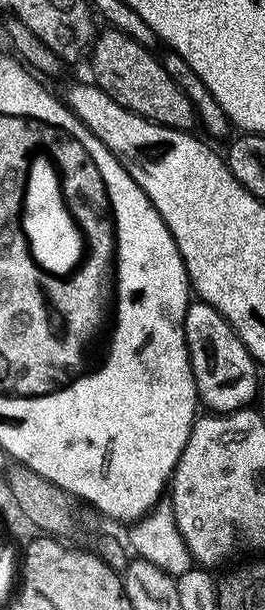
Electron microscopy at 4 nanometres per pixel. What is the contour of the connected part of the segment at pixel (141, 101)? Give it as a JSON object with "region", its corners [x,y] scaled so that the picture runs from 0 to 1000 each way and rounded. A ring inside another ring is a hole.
{"region":[[[430,48],[377,49],[343,72],[336,98],[358,121],[355,141],[377,143],[415,162],[472,179],[547,192],[566,202],[604,202],[672,215],[721,215],[740,207],[736,174],[626,118],[611,102],[581,97],[558,79],[475,54]]]}

